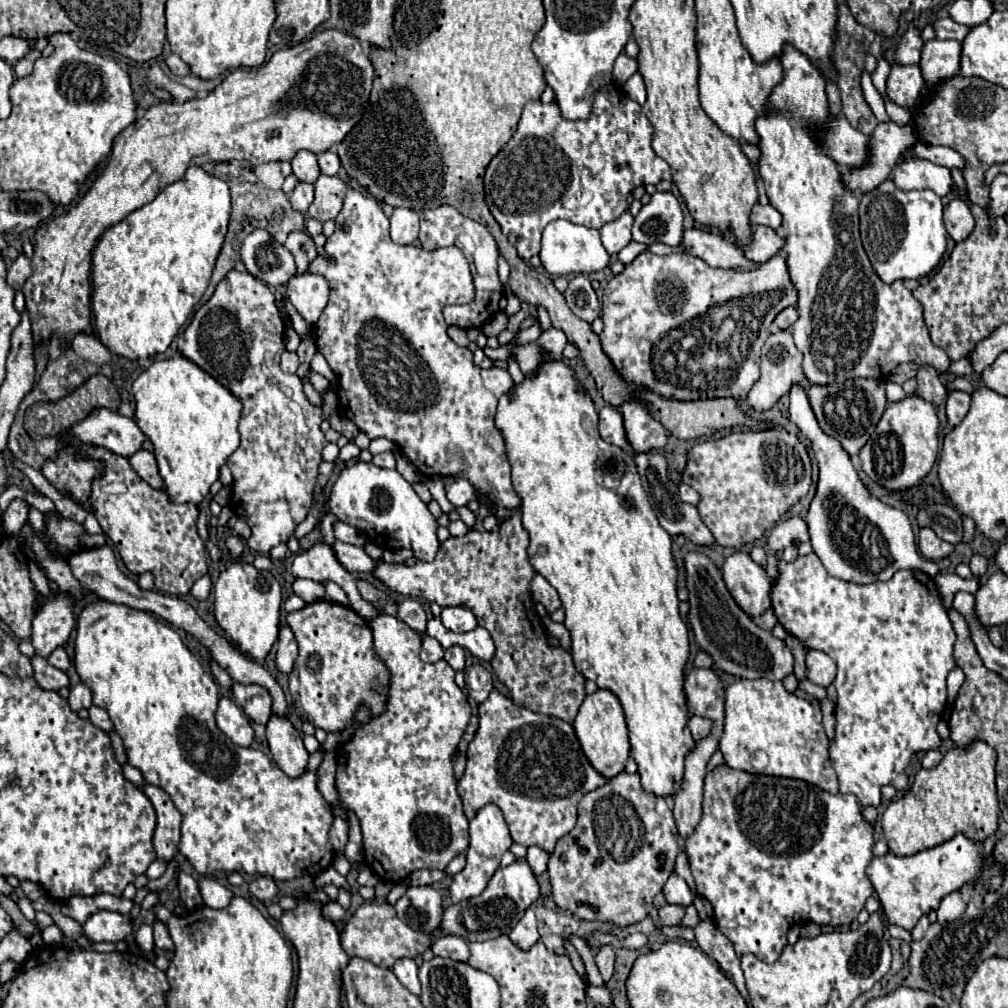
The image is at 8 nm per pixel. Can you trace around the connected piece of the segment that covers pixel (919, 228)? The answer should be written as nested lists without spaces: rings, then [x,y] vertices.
[[[893,179],[865,193],[859,203],[861,239],[869,261],[885,283],[897,279],[919,279],[929,275],[941,261],[947,247],[943,227],[943,203],[933,191],[901,191]]]

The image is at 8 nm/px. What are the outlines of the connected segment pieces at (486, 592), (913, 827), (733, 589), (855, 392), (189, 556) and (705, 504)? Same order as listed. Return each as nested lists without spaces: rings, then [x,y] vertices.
[[[513,513],[511,519],[501,523],[501,529],[497,533],[487,533],[487,531],[479,533],[471,529],[463,537],[449,537],[445,543],[441,543],[437,557],[431,563],[417,561],[413,567],[409,567],[405,563],[377,561],[373,569],[373,577],[379,579],[383,585],[387,585],[391,591],[397,591],[401,595],[427,599],[429,603],[437,603],[442,608],[459,605],[471,609],[473,615],[477,617],[477,623],[483,625],[495,641],[497,651],[491,661],[491,667],[499,677],[499,681],[509,687],[511,699],[517,705],[527,707],[535,713],[543,713],[573,723],[577,709],[585,699],[585,687],[583,687],[585,677],[575,671],[571,655],[565,649],[549,647],[541,619],[531,609],[533,599],[529,595],[529,583],[535,575],[535,569],[527,559],[527,545],[529,545],[529,535],[525,535],[525,529],[521,527],[521,515]]]
[[[973,741],[971,745],[967,745],[967,749],[961,747],[949,749],[937,767],[921,769],[915,775],[915,781],[907,789],[907,793],[899,801],[889,803],[883,813],[881,823],[883,823],[883,835],[889,845],[889,851],[895,855],[915,855],[923,849],[945,843],[955,833],[965,833],[971,839],[981,839],[981,841],[993,835],[997,831],[997,819],[999,819],[995,765],[997,765],[997,751],[989,747],[985,741]]]
[[[737,551],[729,555],[721,571],[729,593],[745,613],[749,613],[751,617],[757,617],[767,607],[771,607],[771,599],[769,599],[771,581],[765,569],[757,565],[749,557],[749,553]]]
[[[847,379],[845,383],[811,385],[807,389],[807,397],[823,433],[837,439],[851,457],[859,455],[887,407],[883,379]]]
[[[77,445],[83,455],[105,459],[105,477],[93,483],[93,493],[89,503],[97,509],[95,517],[103,527],[103,533],[111,537],[117,547],[125,567],[135,573],[151,573],[155,577],[155,589],[175,597],[185,597],[193,583],[207,573],[207,549],[197,535],[197,505],[193,503],[173,503],[169,495],[161,489],[149,487],[129,465],[127,459],[119,455],[109,455],[101,447]]]
[[[781,427],[767,431],[735,431],[719,441],[697,443],[689,451],[683,481],[699,491],[701,503],[697,509],[703,523],[713,533],[717,545],[739,549],[741,545],[757,541],[765,529],[769,529],[787,509],[791,509],[801,497],[807,495],[811,487],[811,461],[799,437]]]

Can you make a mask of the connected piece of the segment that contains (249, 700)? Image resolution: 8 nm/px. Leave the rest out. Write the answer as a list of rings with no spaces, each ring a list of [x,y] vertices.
[[[233,681],[231,683],[231,693],[233,693],[233,699],[235,703],[245,711],[245,715],[255,721],[255,723],[261,723],[265,725],[271,717],[271,693],[263,687],[263,685],[257,685],[257,683],[237,683]]]

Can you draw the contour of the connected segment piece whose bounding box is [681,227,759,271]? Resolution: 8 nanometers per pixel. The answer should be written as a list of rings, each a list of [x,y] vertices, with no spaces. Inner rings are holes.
[[[697,227],[687,229],[683,233],[681,245],[685,247],[687,253],[703,259],[707,265],[717,267],[717,269],[751,271],[751,269],[759,267],[759,263],[749,259],[731,241],[727,241],[725,237],[721,237],[713,231],[701,231]]]

